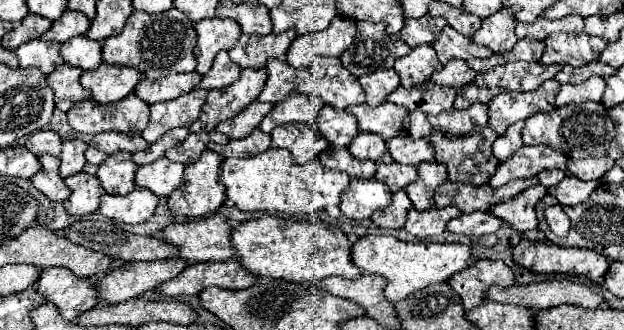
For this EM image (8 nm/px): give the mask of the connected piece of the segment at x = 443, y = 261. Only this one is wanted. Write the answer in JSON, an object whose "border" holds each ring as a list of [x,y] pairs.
{"border":[[[370,234],[364,238],[358,238],[358,242],[354,242],[352,250],[352,262],[368,272],[368,274],[378,274],[386,280],[384,286],[384,296],[390,302],[398,302],[402,298],[406,298],[408,294],[412,294],[414,290],[422,290],[430,284],[436,282],[446,282],[452,274],[464,270],[468,266],[470,260],[470,248],[464,244],[438,244],[438,242],[418,242],[418,244],[410,244],[410,242],[400,242],[394,236],[384,236],[384,234]]]}

